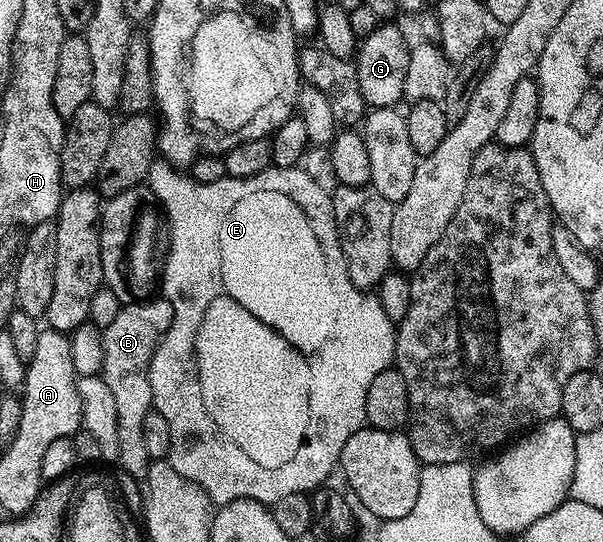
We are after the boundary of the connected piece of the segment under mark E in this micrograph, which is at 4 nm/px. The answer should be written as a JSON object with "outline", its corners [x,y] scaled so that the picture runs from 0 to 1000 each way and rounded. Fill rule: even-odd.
{"outline":[[[270,295],[252,301],[242,341],[252,351],[254,367],[272,378],[269,395],[277,415],[277,467],[270,483],[269,542],[289,568],[289,590],[259,640],[245,681],[252,747],[262,762],[275,768],[275,784],[282,788],[282,834],[275,851],[285,858],[289,871],[295,871],[295,878],[333,897],[353,930],[403,919],[449,930],[468,923],[468,915],[529,904],[546,887],[551,865],[559,865],[574,812],[580,812],[587,797],[605,792],[607,723],[620,694],[645,681],[657,657],[657,601],[647,583],[633,576],[633,561],[622,541],[594,533],[574,502],[564,432],[551,404],[547,358],[527,347],[527,339],[496,310],[459,306],[413,328],[373,325],[353,336],[327,336]]]}

